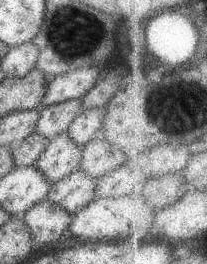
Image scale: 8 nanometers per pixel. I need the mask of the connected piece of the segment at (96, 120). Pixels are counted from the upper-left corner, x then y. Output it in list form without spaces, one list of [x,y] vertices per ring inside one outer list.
[[[105,107],[84,109],[84,112],[68,126],[67,134],[79,147],[83,147],[93,138],[100,138],[104,130],[102,122],[105,113]]]

